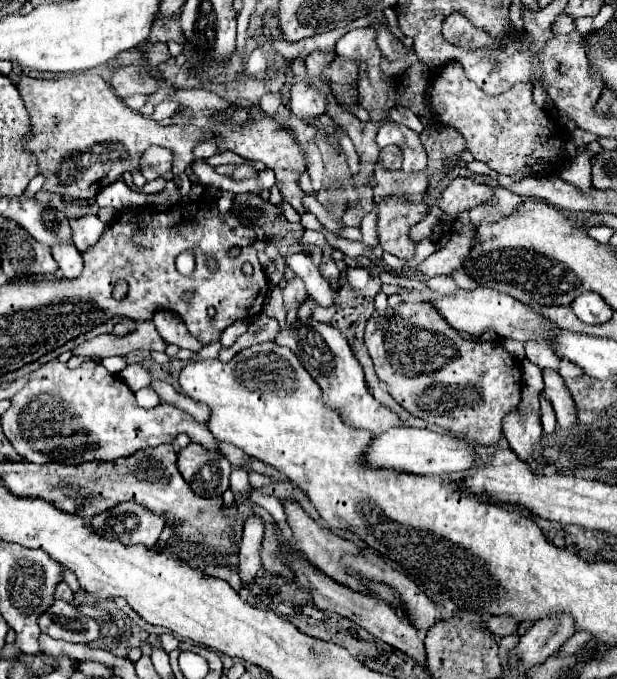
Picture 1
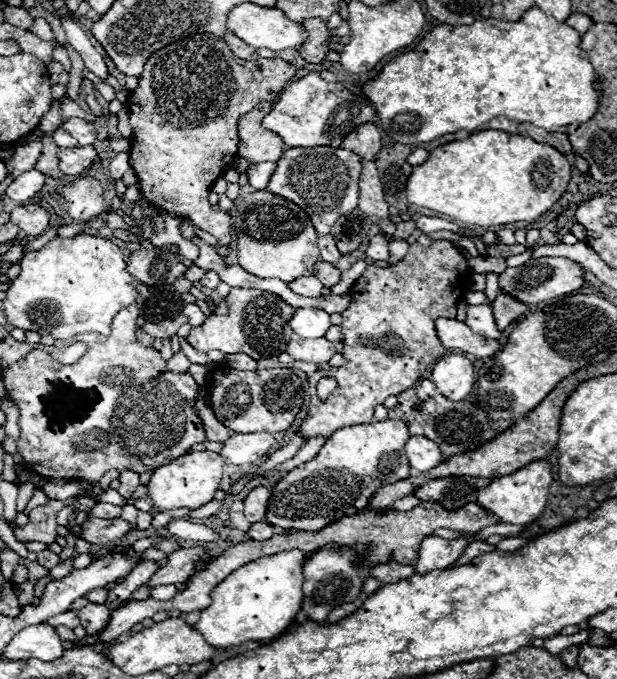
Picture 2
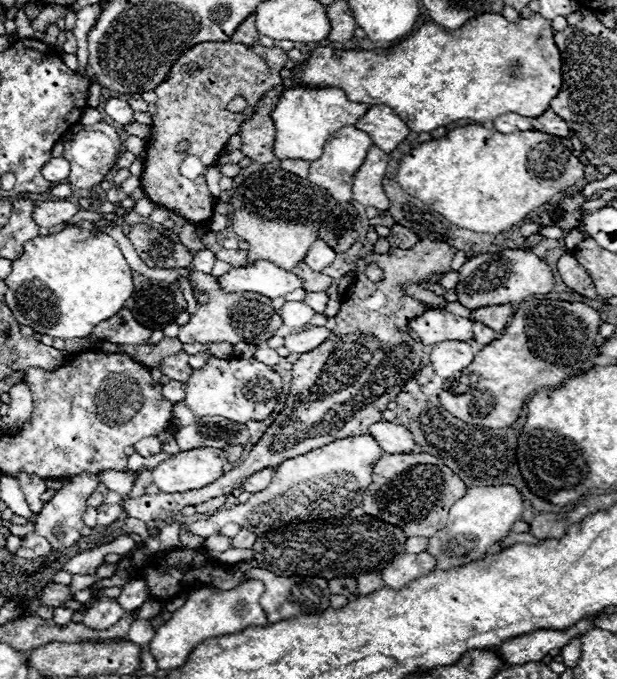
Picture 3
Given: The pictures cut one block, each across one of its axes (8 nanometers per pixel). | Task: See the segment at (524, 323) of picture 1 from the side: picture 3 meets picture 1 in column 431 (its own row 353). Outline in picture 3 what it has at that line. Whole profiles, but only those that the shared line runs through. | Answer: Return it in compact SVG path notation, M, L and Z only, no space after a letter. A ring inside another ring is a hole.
M306 326L306 328L294 330L292 334L288 334L284 346L290 352L304 354L304 352L314 350L316 346L320 346L328 336L330 336L330 330L324 328L324 326Z

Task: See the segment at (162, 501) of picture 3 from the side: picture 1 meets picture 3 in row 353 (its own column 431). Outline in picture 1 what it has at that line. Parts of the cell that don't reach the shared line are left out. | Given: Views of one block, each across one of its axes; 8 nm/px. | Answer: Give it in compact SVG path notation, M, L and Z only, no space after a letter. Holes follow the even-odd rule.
M406 302L396 308L388 308L384 314L374 312L366 324L364 344L372 356L380 382L386 384L388 394L406 408L412 416L430 424L442 426L458 438L470 444L492 446L502 438L502 420L506 414L518 408L522 394L520 362L512 358L498 342L472 342L464 340L454 328L450 328L430 304Z

